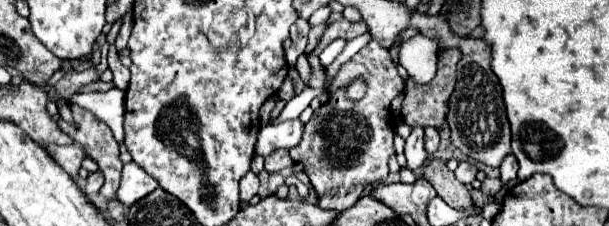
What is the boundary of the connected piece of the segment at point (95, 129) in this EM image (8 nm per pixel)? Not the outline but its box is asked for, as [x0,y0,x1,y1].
[58,105,122,199]

